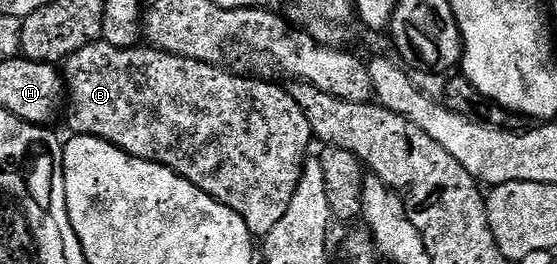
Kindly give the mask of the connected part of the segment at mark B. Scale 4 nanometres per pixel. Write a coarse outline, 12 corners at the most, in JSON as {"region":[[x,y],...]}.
{"region":[[98,41],[73,135],[171,169],[264,237],[313,130],[261,77]]}

